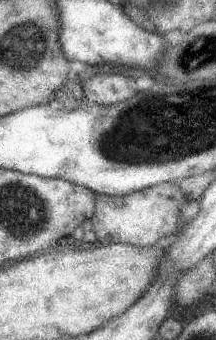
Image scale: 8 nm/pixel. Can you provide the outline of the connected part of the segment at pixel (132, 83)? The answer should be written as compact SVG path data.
M94 74L81 83L81 91L87 102L108 106L131 98L136 92L147 91L154 83L148 77L132 77L122 74Z

